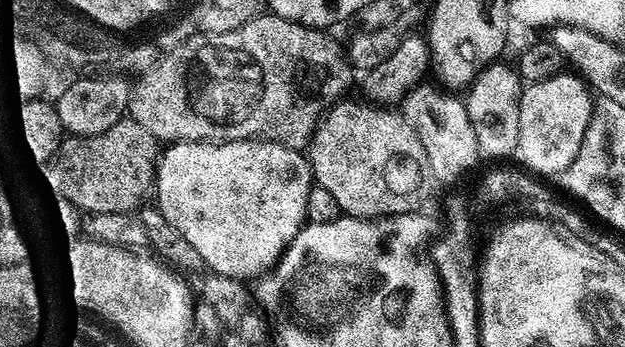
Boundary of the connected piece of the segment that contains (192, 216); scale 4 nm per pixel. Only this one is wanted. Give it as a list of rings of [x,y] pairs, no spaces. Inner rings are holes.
[[[249,140],[246,142],[174,142],[163,151],[159,157],[159,165],[156,167],[156,185],[154,202],[166,221],[202,256],[205,267],[213,274],[230,276],[241,280],[259,279],[261,276],[269,273],[280,261],[285,250],[291,245],[292,241],[300,234],[300,230],[309,221],[308,219],[308,201],[314,187],[312,176],[312,163],[301,151],[291,150],[288,146],[283,146],[277,142],[266,142],[263,140]]]

